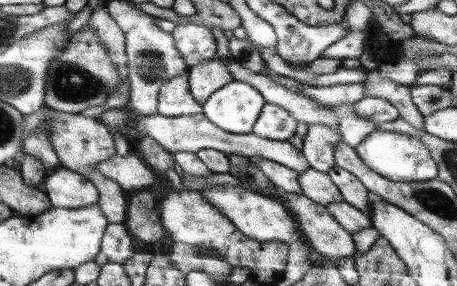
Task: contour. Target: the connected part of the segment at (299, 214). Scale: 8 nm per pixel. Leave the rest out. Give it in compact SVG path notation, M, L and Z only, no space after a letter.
M276 187L272 188L272 190L264 190L264 192L258 192L258 190L256 190L254 193L264 194L266 197L271 197L279 201L288 209L292 209L291 214L295 215L295 221L300 225L311 247L318 253L325 255L325 257L329 257L336 265L338 265L342 257L353 257L355 254L356 247L353 242L353 235L345 231L338 222L336 222L336 219L328 213L327 207L312 202L312 200L305 197L303 194L286 192L284 189Z

